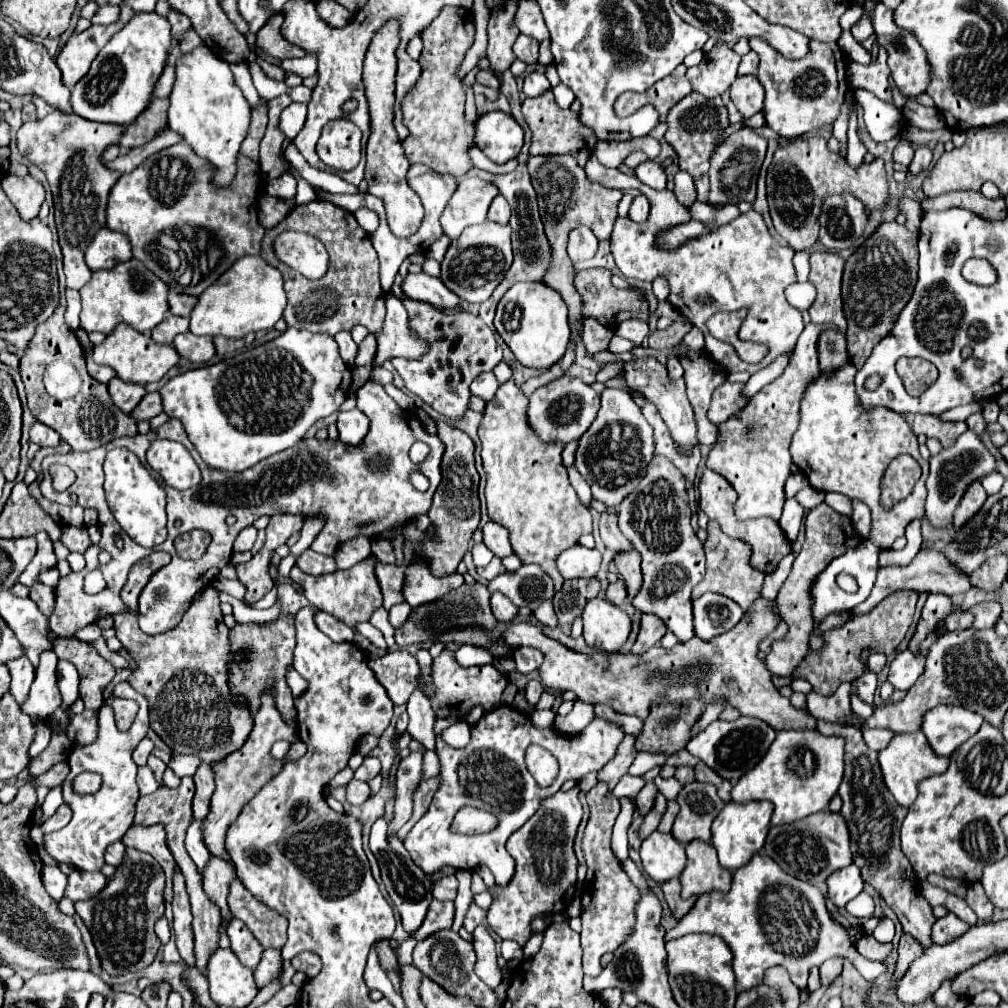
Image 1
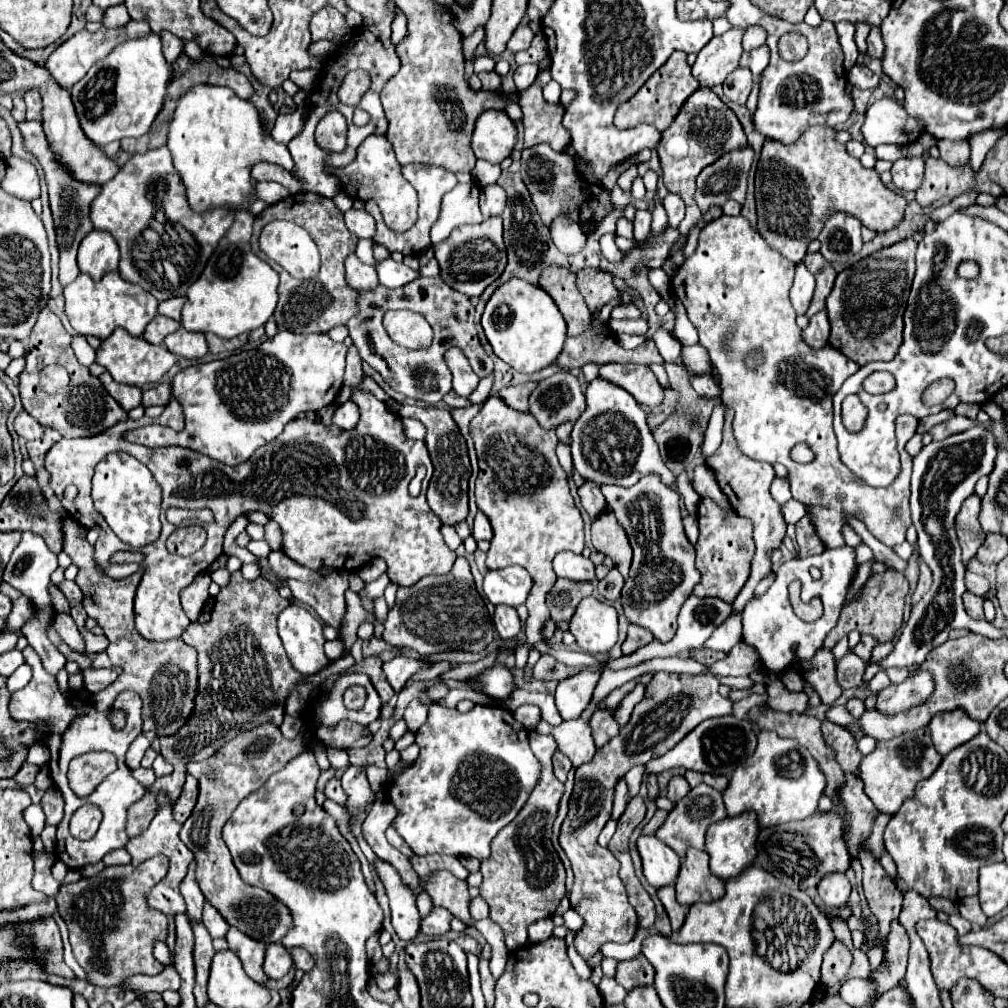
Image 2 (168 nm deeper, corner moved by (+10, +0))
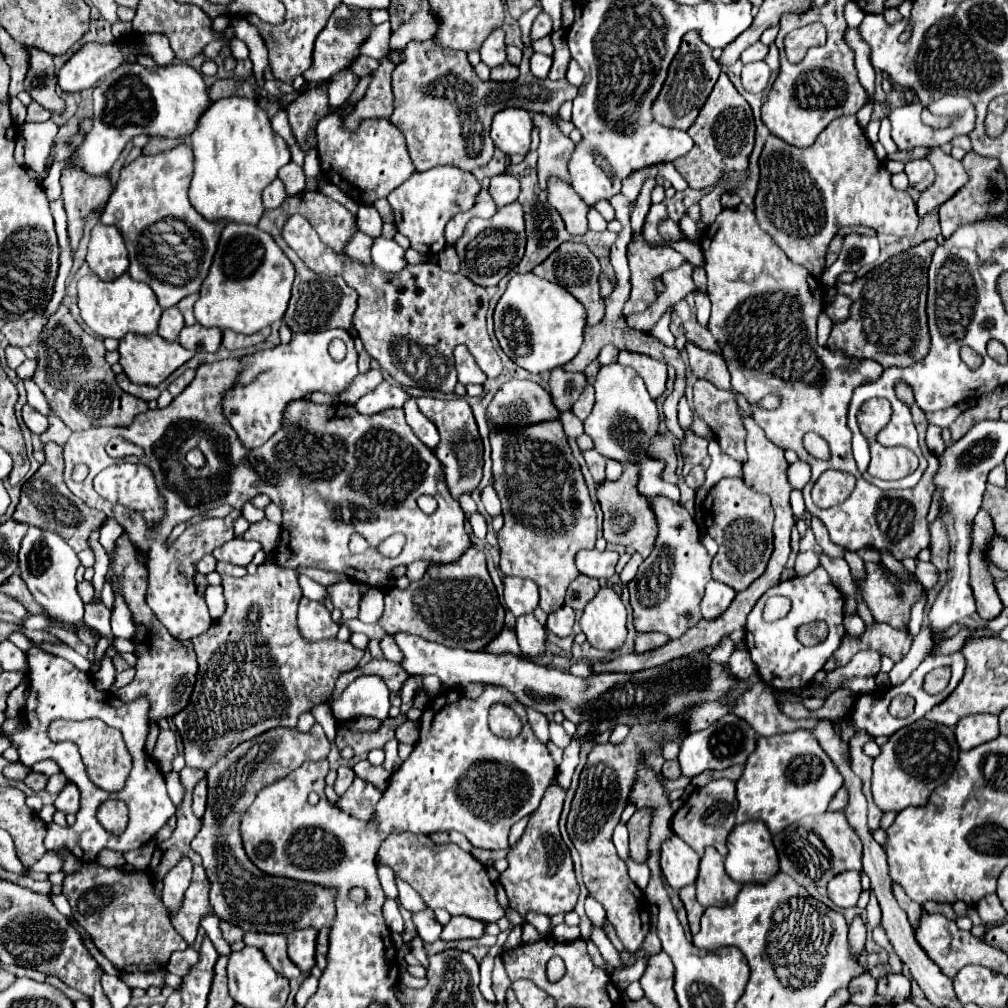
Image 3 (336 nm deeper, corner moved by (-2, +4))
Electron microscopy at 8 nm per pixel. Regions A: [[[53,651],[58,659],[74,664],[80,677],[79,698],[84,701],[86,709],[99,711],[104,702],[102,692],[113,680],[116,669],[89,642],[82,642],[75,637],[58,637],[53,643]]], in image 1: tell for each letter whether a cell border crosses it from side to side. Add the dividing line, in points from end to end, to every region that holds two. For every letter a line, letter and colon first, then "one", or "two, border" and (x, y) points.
A: one

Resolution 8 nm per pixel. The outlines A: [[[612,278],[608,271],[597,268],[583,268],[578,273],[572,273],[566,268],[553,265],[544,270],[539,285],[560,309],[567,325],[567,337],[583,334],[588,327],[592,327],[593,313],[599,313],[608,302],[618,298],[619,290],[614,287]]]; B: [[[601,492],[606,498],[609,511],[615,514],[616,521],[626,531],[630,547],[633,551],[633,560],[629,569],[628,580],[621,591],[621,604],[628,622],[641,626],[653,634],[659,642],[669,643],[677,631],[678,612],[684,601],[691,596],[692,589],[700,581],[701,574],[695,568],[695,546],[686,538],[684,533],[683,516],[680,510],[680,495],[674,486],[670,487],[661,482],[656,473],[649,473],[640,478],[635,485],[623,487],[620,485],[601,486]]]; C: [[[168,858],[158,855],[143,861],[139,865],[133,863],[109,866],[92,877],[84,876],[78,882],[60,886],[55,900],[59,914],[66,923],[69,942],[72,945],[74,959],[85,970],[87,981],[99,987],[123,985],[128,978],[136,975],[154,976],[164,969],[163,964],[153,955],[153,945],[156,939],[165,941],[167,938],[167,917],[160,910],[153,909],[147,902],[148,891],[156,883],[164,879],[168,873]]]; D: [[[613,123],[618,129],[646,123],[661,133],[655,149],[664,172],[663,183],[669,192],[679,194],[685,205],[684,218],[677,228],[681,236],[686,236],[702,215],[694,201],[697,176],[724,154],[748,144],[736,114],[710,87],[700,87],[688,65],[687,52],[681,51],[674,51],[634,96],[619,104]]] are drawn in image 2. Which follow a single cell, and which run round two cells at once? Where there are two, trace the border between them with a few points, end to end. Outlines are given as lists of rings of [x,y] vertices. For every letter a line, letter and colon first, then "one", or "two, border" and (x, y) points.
A: two, border (576, 273), (574, 285), (577, 292), (585, 305), (593, 312)
B: one
C: one
D: two, border (699, 87), (686, 99), (671, 123), (660, 132)

